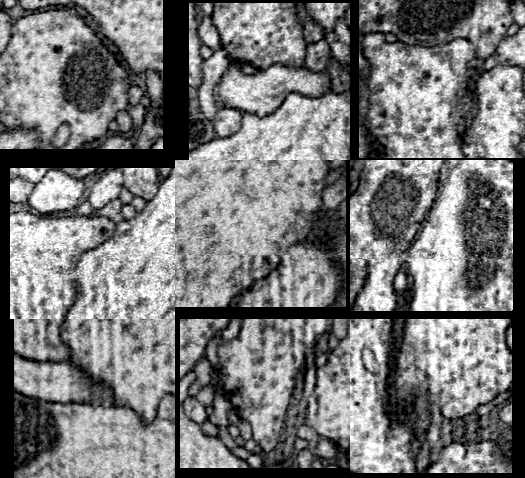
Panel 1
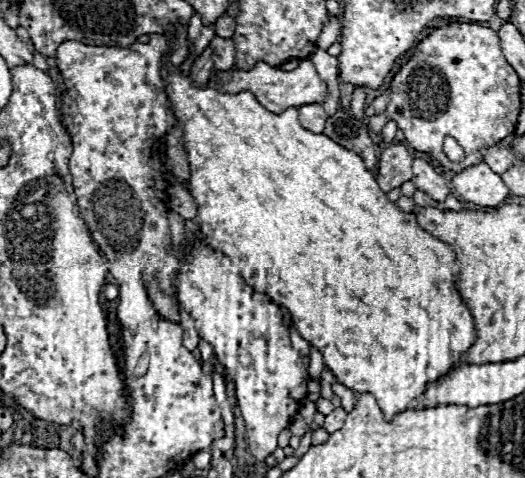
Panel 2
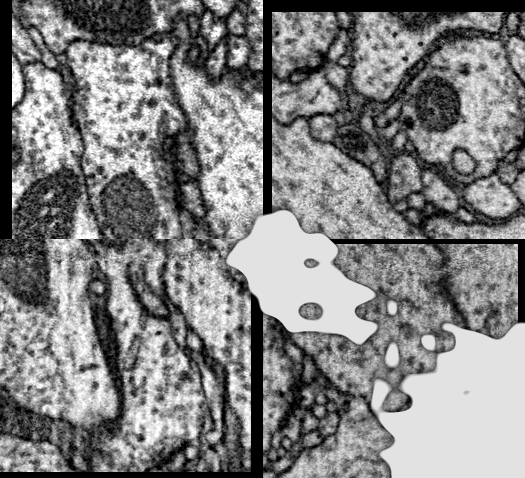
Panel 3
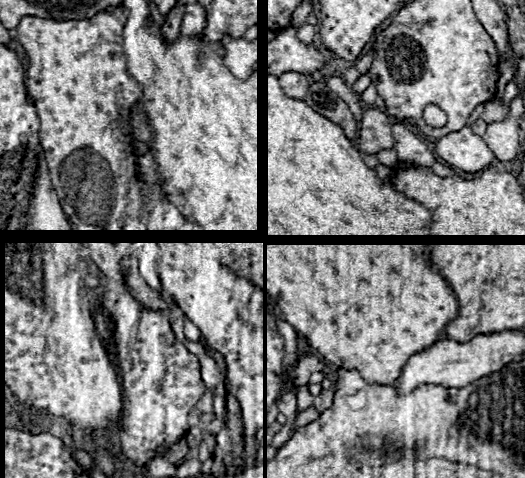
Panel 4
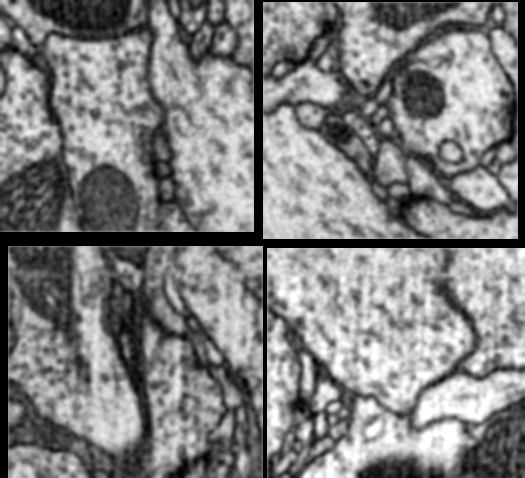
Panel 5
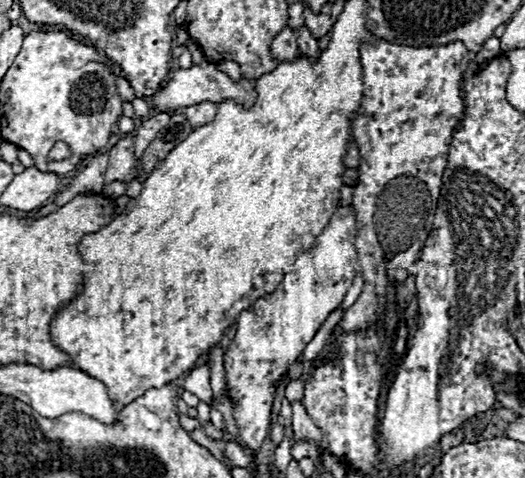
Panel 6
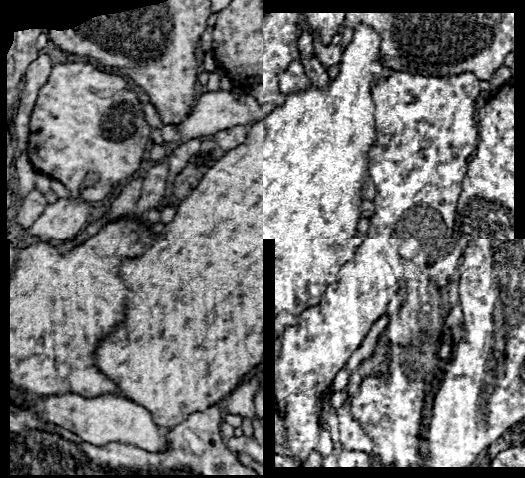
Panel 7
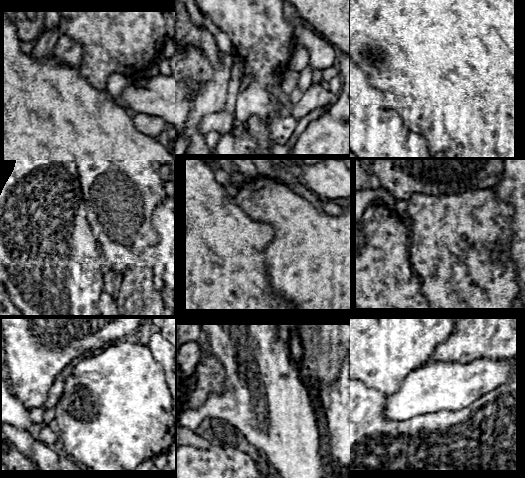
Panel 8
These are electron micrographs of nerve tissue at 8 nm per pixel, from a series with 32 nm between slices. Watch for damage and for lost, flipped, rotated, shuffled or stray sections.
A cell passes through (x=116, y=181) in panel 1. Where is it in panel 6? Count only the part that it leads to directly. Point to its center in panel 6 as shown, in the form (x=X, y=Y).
(x=90, y=182)

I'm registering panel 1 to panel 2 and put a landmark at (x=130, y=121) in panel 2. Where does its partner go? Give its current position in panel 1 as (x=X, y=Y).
(x=403, y=119)

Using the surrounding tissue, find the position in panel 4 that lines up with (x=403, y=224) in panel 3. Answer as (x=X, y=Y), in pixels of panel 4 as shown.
(x=375, y=180)

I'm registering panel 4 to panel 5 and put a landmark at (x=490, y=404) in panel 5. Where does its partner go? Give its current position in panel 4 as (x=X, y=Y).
(x=472, y=370)

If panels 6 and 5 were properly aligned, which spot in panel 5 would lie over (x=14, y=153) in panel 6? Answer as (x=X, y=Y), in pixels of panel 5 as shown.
(x=498, y=153)

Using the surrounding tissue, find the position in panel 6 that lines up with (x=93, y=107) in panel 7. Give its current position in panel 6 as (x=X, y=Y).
(x=63, y=78)

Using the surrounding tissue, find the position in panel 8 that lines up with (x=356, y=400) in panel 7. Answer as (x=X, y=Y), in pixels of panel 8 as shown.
(x=208, y=65)

